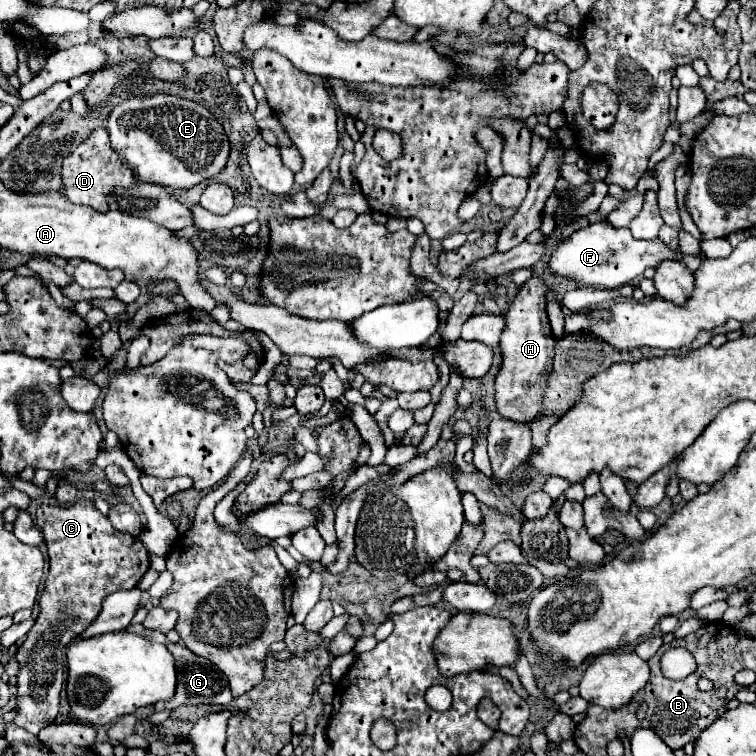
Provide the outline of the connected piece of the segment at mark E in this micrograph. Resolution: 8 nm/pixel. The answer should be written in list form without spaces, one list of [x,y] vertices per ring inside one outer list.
[[[168,94],[132,98],[112,110],[112,114],[108,116],[106,128],[110,128],[108,132],[110,132],[114,152],[120,156],[120,160],[128,168],[132,168],[132,172],[136,172],[136,178],[140,182],[150,182],[150,184],[158,184],[158,186],[174,188],[174,190],[178,190],[178,188],[186,190],[200,182],[212,180],[228,164],[230,142],[228,142],[228,136],[226,136],[222,124],[214,118],[214,114],[208,108],[204,108],[192,100],[184,100],[184,98],[168,96]]]

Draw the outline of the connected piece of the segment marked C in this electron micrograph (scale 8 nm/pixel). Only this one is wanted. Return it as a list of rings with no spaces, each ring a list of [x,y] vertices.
[[[76,500],[74,504],[68,504],[68,506],[42,504],[36,510],[36,522],[48,546],[50,572],[38,602],[40,614],[36,618],[36,624],[26,634],[26,640],[20,644],[16,654],[20,662],[20,674],[18,674],[18,706],[16,706],[18,716],[14,718],[16,726],[32,734],[38,734],[44,726],[52,724],[54,718],[58,716],[60,692],[64,684],[64,662],[66,662],[62,648],[68,648],[70,642],[94,622],[94,618],[100,614],[100,604],[108,594],[134,588],[138,580],[144,576],[144,572],[150,568],[150,556],[144,544],[140,544],[140,540],[130,536],[128,532],[118,532],[116,528],[112,528],[110,520],[102,516],[90,500]]]

